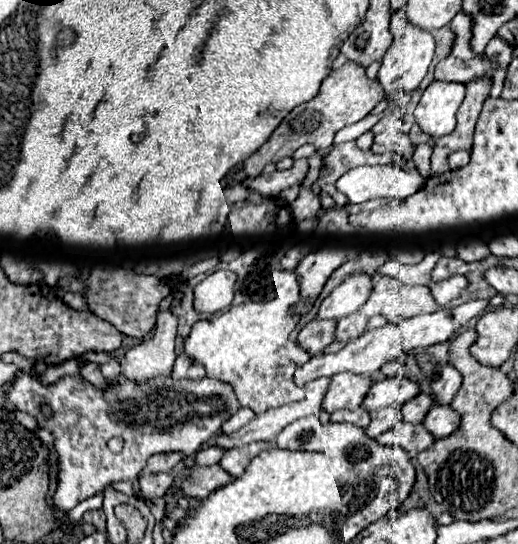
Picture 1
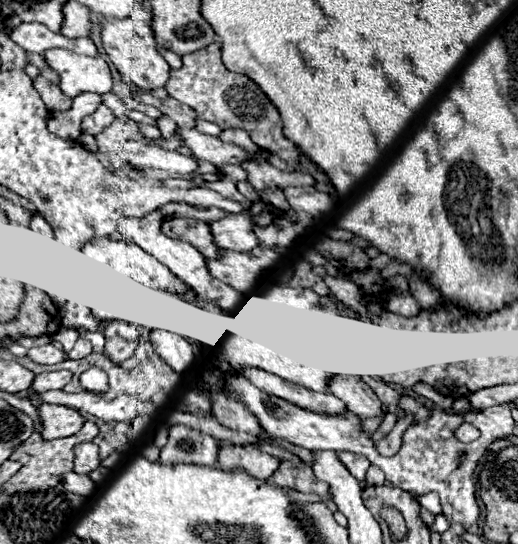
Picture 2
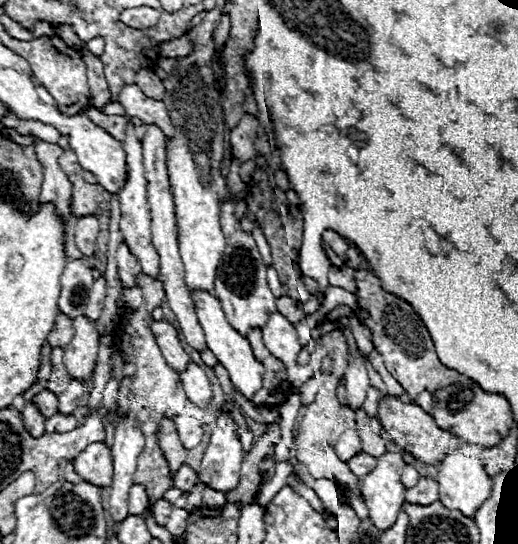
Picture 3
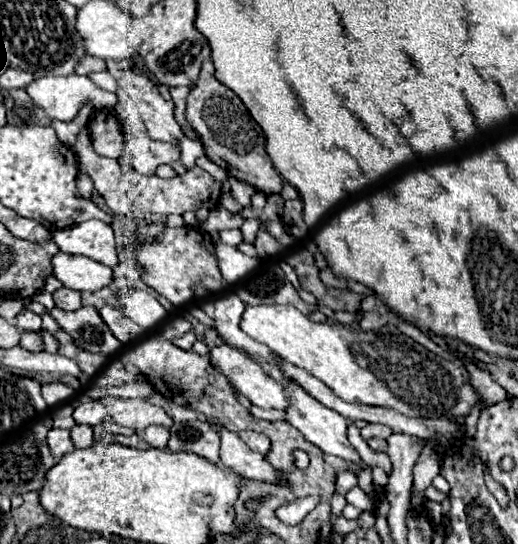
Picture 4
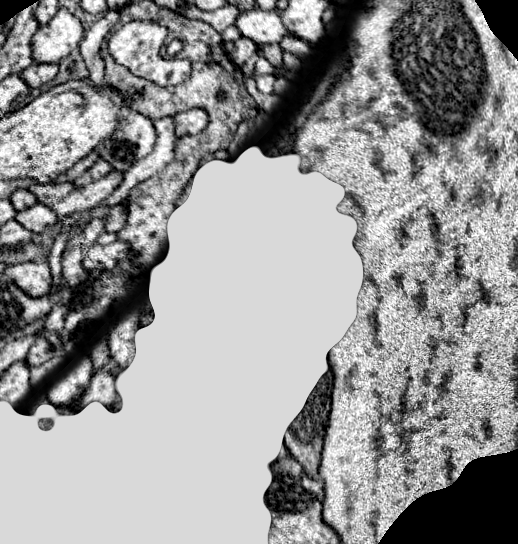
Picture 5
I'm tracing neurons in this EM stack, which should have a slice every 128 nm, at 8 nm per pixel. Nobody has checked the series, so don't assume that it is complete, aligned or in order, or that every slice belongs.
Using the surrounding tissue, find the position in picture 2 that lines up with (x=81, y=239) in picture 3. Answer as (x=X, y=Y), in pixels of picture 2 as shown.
(x=236, y=469)

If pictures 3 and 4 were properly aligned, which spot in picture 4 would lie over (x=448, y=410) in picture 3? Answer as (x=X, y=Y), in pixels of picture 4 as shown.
(x=167, y=60)

